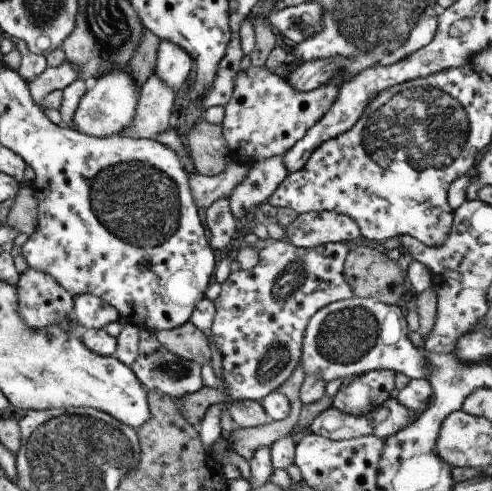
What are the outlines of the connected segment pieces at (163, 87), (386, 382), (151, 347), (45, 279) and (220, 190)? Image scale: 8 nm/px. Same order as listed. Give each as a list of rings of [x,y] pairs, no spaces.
[[[152,73],[141,86],[141,95],[133,121],[122,134],[153,139],[157,134],[170,128],[168,120],[172,116],[175,93],[175,90],[156,73]]]
[[[382,369],[343,379],[332,406],[355,417],[367,415],[389,400],[394,378],[393,370]]]
[[[139,328],[140,354],[130,366],[146,390],[157,390],[173,399],[192,394],[203,387],[201,367],[198,363],[175,356],[157,338],[152,331]]]
[[[29,266],[19,274],[16,286],[19,313],[27,325],[37,329],[52,323],[69,327],[73,296],[53,276]]]
[[[228,162],[220,174],[211,177],[192,172],[189,175],[189,185],[196,206],[207,209],[220,197],[228,197],[232,189],[243,182],[249,166],[246,163]]]

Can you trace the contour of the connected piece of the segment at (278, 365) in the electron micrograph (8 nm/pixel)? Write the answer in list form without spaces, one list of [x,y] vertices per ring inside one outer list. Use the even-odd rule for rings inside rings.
[[[279,240],[259,250],[258,264],[254,268],[240,269],[229,274],[214,301],[216,312],[211,326],[212,338],[222,355],[223,392],[229,398],[235,401],[250,399],[260,402],[288,380],[301,362],[301,348],[308,321],[321,308],[354,296],[343,275],[348,251],[342,243],[326,243],[306,248],[295,247],[288,240]]]

